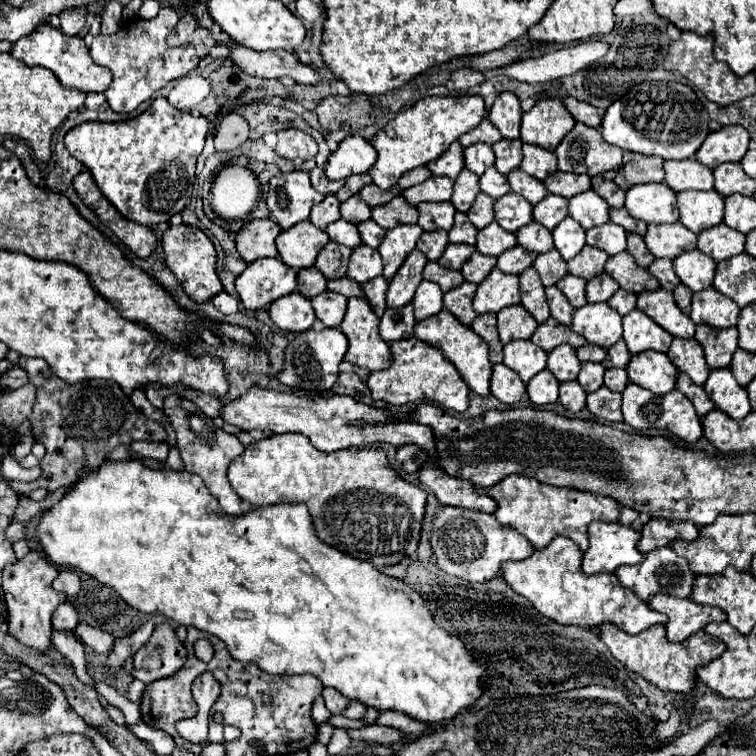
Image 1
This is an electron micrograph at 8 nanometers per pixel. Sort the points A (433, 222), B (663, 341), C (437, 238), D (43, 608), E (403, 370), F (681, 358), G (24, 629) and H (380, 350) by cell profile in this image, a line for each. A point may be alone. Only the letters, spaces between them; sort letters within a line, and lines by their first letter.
A
B
C
D G
E
F
H

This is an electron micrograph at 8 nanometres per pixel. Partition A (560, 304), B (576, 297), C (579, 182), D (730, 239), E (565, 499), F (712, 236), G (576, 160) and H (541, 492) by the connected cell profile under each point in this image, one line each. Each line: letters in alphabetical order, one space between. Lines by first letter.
A
B
C
D F
E H
G

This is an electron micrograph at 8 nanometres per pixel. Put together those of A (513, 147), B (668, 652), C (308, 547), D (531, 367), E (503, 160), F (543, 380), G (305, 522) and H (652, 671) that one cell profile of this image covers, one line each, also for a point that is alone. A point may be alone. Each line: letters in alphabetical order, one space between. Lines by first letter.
A E
B H
C G
D
F

